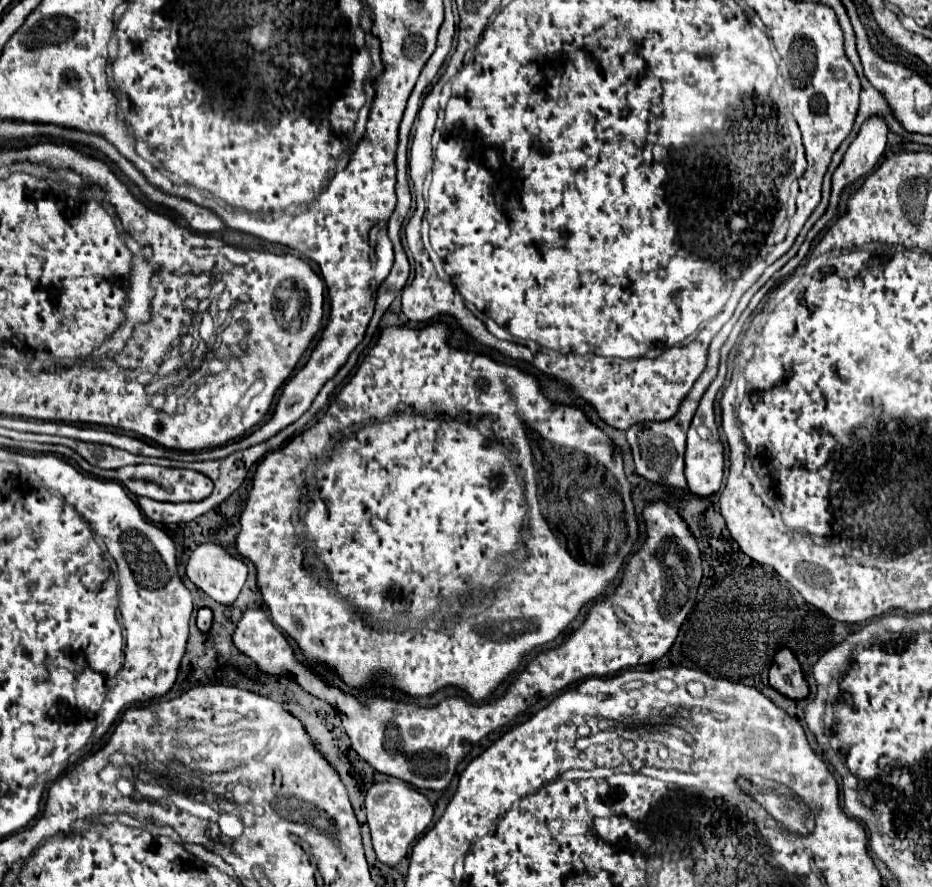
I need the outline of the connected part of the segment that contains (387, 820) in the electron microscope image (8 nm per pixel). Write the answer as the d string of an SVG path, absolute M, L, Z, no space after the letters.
M401 780L373 784L365 796L365 809L377 860L391 868L395 868L407 856L413 840L421 838L433 820L433 806L429 800Z

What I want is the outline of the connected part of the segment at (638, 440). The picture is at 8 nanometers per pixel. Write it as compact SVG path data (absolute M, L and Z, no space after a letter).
M671 418L665 422L637 422L625 430L625 438L631 446L637 474L645 476L651 482L667 484L675 488L685 488L683 476L683 454L685 454L685 440L683 436L671 436Z

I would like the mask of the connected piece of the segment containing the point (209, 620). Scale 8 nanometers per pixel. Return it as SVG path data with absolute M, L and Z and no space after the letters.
M201 608L197 612L197 628L201 632L209 632L211 630L211 624L213 624L213 612L209 608Z

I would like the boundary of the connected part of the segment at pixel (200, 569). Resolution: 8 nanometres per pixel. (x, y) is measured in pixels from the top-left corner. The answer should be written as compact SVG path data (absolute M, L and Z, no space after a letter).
M205 542L191 554L187 576L213 600L233 604L247 580L247 564L231 556L219 542Z

